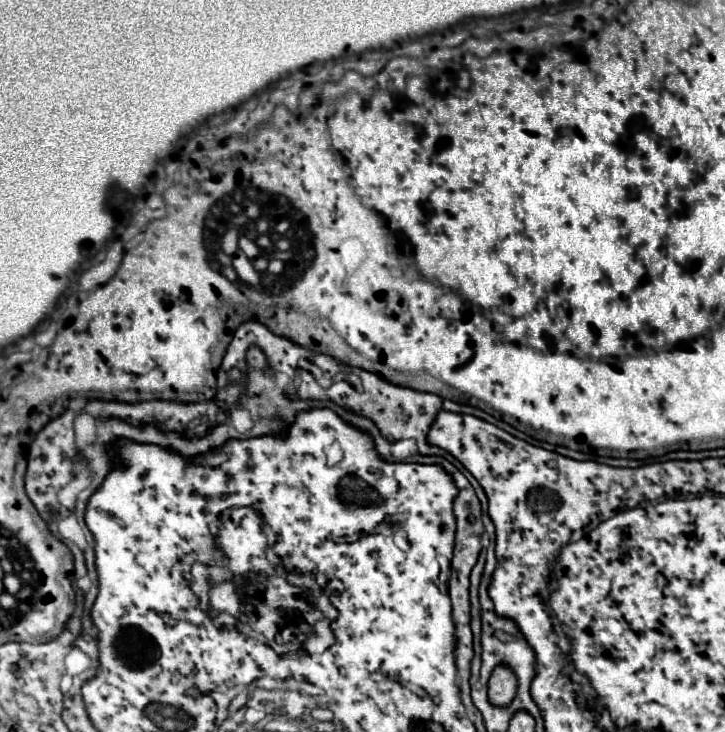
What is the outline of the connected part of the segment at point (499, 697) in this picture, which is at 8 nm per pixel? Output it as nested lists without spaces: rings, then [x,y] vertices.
[[[501,663],[493,669],[493,675],[489,679],[489,699],[491,703],[499,705],[499,707],[507,707],[513,697],[517,695],[517,675],[515,671]]]

